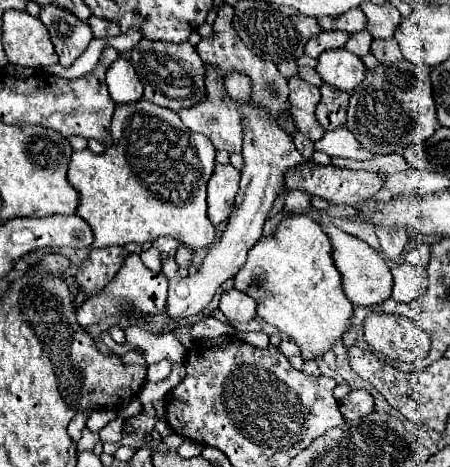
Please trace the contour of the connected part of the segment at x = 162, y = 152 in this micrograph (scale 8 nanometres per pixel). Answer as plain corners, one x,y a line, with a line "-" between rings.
145,99
117,105
111,121
111,137
113,145
103,155
95,155
89,149
75,151
67,173
67,181
79,193
75,213
91,227
93,247
127,243
145,245
161,235
177,239
193,253
211,245
215,241
215,227
207,219
207,181
213,173
213,143
205,135
187,131
175,111

